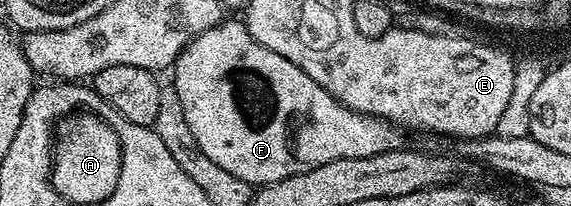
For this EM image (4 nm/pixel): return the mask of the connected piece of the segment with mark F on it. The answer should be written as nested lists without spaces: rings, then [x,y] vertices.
[[[225,19],[214,29],[200,33],[177,56],[172,73],[172,88],[177,90],[187,125],[191,127],[191,135],[195,135],[195,143],[203,155],[219,163],[223,171],[231,171],[231,175],[254,187],[306,173],[335,159],[374,157],[380,153],[391,153],[406,144],[406,134],[392,121],[354,113],[323,91],[316,77],[295,67],[291,59],[283,59],[283,55],[263,47],[263,43],[255,40],[240,20]]]

